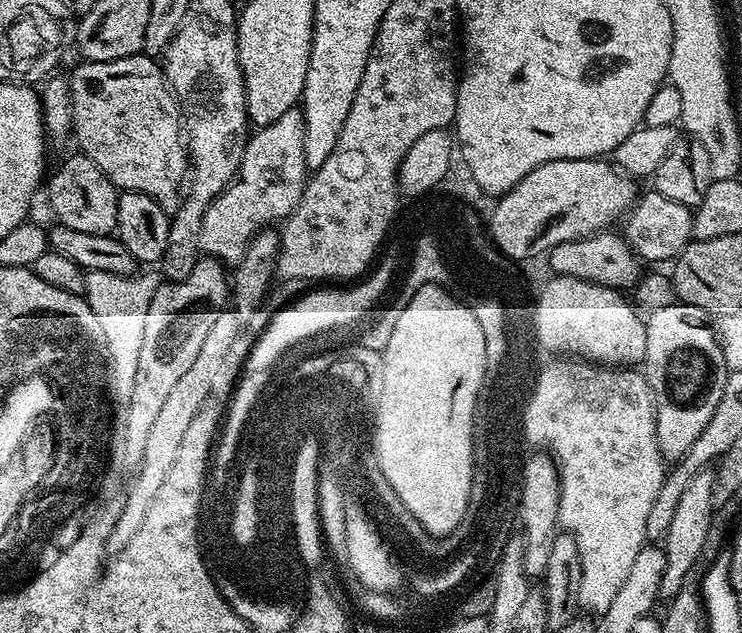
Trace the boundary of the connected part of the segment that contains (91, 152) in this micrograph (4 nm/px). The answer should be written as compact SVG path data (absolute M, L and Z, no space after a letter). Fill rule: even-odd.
M143 53L112 62L84 60L79 63L68 74L76 148L98 166L117 190L146 194L154 198L164 212L175 213L182 203L182 189L190 172L190 161L182 135L180 106L168 86L161 65Z

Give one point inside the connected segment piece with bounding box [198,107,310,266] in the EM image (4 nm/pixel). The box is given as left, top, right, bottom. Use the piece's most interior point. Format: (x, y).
(273, 174)

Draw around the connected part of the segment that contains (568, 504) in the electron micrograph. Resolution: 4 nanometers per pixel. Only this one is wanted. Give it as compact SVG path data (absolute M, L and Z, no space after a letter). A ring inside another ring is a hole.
M556 358L553 364L548 364L544 369L539 369L538 375L535 377L535 383L532 385L531 395L528 397L528 404L524 410L523 426L526 434L527 443L538 444L541 449L547 450L555 459L556 467L560 469L560 523L559 527L563 531L570 533L574 538L574 542L578 542L578 554L582 558L582 582L578 590L578 598L580 599L579 607L584 608L588 612L596 612L595 614L603 614L606 610L610 610L610 601L614 599L614 594L618 594L618 590L622 586L622 582L626 582L626 574L630 574L630 566L634 566L634 558L638 558L638 550L643 548L646 543L646 518L650 515L650 506L654 506L654 498L658 498L658 490L662 490L664 478L666 475L666 461L660 447L658 446L658 438L656 437L656 403L652 401L652 391L646 382L643 371L636 370L631 372L628 366L601 366L596 362L585 362L579 358Z

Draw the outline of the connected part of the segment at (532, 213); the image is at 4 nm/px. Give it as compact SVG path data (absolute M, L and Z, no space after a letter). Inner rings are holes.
M604 158L547 160L542 166L532 168L530 174L523 176L509 192L497 199L500 201L493 206L492 217L486 220L487 234L499 253L513 262L528 260L531 256L543 257L559 244L593 236L595 232L611 229L615 220L623 221L638 199L637 181L606 161Z

